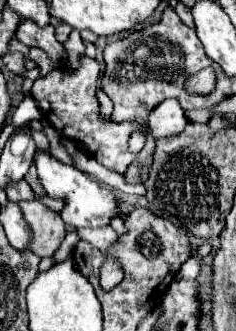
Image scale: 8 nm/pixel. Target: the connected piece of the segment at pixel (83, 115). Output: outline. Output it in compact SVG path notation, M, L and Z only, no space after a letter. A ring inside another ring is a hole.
M83 58L81 60L81 68L77 72L65 72L61 68L49 72L45 78L37 78L33 82L31 88L31 96L35 98L43 118L65 138L75 142L79 148L83 148L83 152L87 152L91 158L95 158L99 164L103 164L105 168L111 168L115 172L125 174L127 168L137 162L141 168L141 180L145 180L149 176L149 168L151 168L151 158L155 152L155 140L149 132L149 126L145 124L145 120L123 120L123 122L113 122L111 118L103 118L101 116L101 108L99 108L99 100L95 96L95 86L99 80L101 66L97 64L97 60L93 58ZM137 130L145 130L147 132L147 142L143 146L143 150L139 154L129 154L127 142L129 136Z

